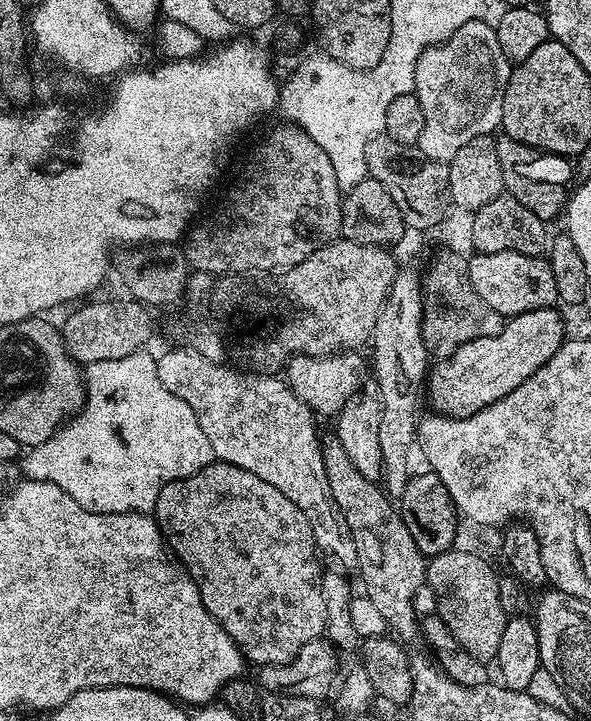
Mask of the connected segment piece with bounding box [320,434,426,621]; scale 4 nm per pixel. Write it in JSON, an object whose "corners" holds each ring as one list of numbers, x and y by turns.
{"corners":[[334,434,324,436,320,441,320,453,326,466,330,492,334,494,334,502,341,510,341,518,346,520,356,547,355,567,360,568,363,595,378,606,382,618,387,621,394,618,417,620,418,609,414,601,417,592,426,584,426,557,421,545,416,545,413,529,404,525,397,505,387,500,389,497,385,491,376,488,378,486,373,481,362,478,362,473,355,468,354,462,350,462,350,454,346,454,339,438]]}

